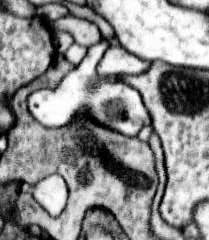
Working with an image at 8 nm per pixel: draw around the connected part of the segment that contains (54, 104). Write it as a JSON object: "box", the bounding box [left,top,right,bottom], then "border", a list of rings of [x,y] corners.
{"box":[28,39,150,135],"border":[[[106,39],[98,41],[96,45],[92,45],[88,49],[82,63],[74,71],[70,71],[56,89],[34,91],[28,99],[28,109],[30,109],[32,117],[38,123],[42,123],[44,127],[64,127],[64,125],[72,123],[80,111],[88,111],[94,121],[98,121],[106,127],[112,127],[124,135],[138,135],[138,131],[144,125],[150,125],[148,109],[144,107],[142,97],[136,89],[132,89],[120,81],[114,81],[114,83],[98,81],[96,65],[108,47],[110,47],[110,43]]]}

